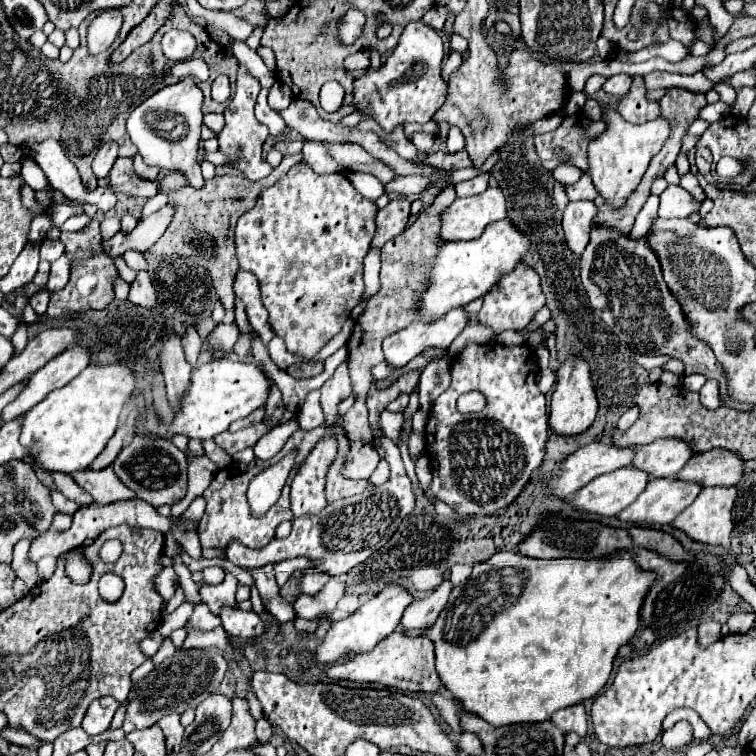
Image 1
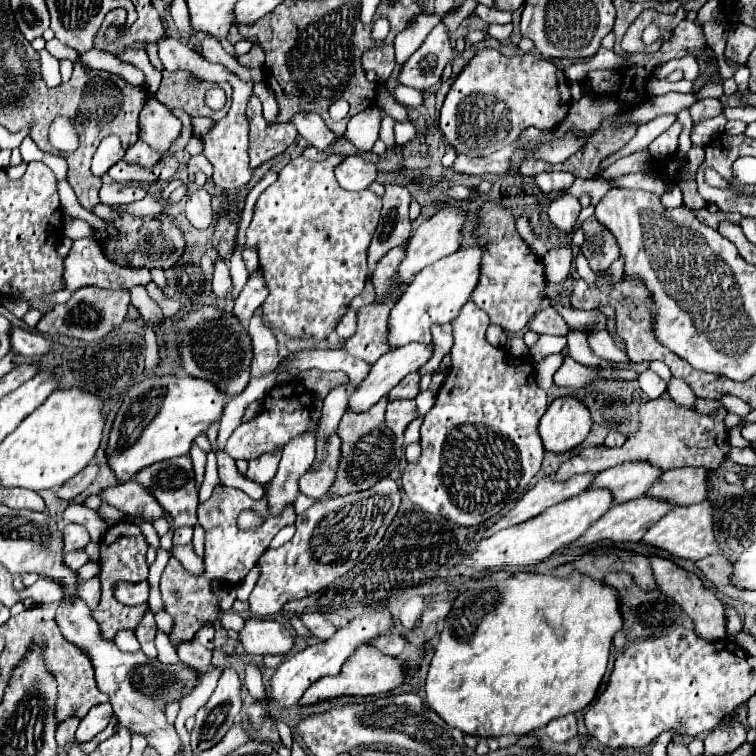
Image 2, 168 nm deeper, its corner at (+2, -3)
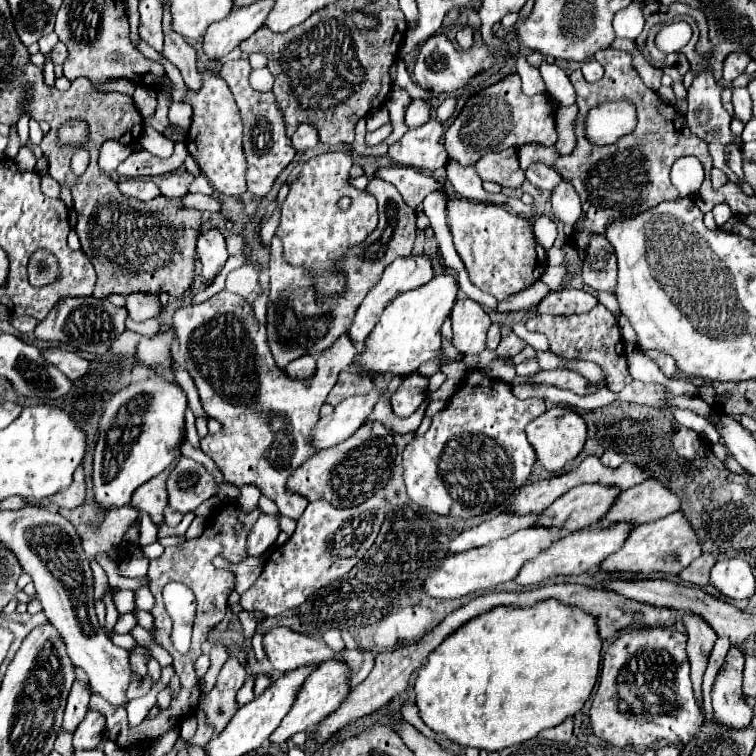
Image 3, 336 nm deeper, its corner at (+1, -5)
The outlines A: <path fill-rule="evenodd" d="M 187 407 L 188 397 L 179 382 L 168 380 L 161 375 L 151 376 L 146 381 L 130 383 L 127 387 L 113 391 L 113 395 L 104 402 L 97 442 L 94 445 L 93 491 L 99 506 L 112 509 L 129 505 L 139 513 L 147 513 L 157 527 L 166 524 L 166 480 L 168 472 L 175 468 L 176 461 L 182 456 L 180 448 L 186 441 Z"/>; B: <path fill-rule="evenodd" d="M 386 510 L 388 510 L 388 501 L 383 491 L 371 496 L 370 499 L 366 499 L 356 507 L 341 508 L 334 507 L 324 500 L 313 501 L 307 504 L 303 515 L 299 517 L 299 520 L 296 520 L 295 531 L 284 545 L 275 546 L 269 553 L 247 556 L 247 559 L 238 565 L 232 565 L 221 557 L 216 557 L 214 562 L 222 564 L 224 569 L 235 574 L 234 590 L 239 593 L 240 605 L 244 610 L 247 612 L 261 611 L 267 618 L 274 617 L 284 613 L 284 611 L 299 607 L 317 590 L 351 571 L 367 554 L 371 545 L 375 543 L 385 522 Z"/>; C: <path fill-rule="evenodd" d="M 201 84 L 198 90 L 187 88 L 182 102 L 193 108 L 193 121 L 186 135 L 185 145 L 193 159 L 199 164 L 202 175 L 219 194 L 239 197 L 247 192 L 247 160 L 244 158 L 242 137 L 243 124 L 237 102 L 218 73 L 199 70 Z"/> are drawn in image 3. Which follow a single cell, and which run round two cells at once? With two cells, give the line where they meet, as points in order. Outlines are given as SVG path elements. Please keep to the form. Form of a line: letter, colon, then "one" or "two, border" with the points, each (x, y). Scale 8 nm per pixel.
A: two, border (174, 464), (172, 463), (165, 470), (149, 478), (139, 486), (133, 492), (128, 504)
B: two, border (267, 553), (259, 576), (240, 596)
C: one

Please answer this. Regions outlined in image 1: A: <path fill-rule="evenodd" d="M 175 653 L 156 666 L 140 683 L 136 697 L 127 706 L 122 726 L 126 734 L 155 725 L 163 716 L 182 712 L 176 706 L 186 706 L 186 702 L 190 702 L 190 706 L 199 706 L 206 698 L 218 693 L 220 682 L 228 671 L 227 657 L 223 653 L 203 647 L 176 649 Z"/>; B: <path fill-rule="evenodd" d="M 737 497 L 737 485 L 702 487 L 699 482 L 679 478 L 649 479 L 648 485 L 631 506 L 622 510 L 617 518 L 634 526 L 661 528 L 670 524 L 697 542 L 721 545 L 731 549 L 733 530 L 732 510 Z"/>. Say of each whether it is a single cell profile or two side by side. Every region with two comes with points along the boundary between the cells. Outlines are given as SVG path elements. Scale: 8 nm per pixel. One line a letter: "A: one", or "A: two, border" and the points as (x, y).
A: one
B: two, border (703, 487), (687, 506), (671, 524)

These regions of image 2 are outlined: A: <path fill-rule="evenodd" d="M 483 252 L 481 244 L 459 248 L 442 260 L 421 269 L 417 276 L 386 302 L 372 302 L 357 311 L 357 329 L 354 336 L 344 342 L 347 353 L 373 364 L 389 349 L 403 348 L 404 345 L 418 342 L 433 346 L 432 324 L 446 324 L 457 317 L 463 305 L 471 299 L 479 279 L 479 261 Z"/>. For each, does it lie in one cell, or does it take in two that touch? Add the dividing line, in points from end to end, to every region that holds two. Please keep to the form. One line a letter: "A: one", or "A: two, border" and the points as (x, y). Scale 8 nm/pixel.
A: two, border (402, 287), (386, 318), (385, 343), (389, 348)

